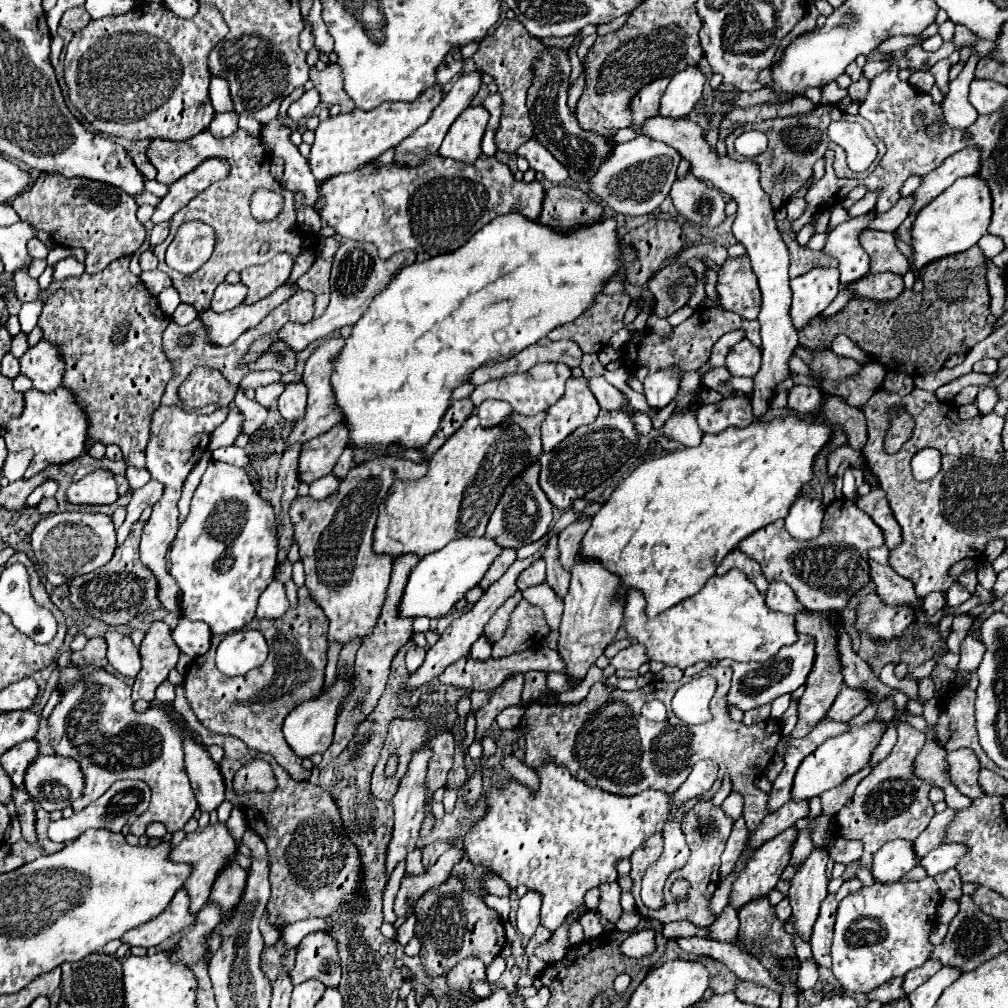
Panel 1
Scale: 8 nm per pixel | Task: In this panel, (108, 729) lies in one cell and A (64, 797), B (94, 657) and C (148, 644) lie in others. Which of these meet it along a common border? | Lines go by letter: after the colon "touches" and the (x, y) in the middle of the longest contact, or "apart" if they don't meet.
A: touches (81, 770)
B: touches (89, 669)
C: touches (130, 695)

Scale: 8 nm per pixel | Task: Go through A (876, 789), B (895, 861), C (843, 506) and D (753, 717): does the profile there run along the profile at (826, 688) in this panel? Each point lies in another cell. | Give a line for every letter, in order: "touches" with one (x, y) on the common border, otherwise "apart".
A: apart
B: apart
C: touches (816, 611)
D: apart

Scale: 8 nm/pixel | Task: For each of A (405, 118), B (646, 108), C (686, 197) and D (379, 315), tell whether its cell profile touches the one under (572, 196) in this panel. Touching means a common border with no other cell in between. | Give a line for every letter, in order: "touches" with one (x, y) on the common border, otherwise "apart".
A: apart
B: apart
C: apart
D: touches (565, 231)

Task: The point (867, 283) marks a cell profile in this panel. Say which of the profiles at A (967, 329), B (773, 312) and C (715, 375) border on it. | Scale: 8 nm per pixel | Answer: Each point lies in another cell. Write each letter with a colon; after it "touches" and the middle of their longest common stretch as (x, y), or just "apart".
A: touches (876, 299)
B: apart
C: apart

